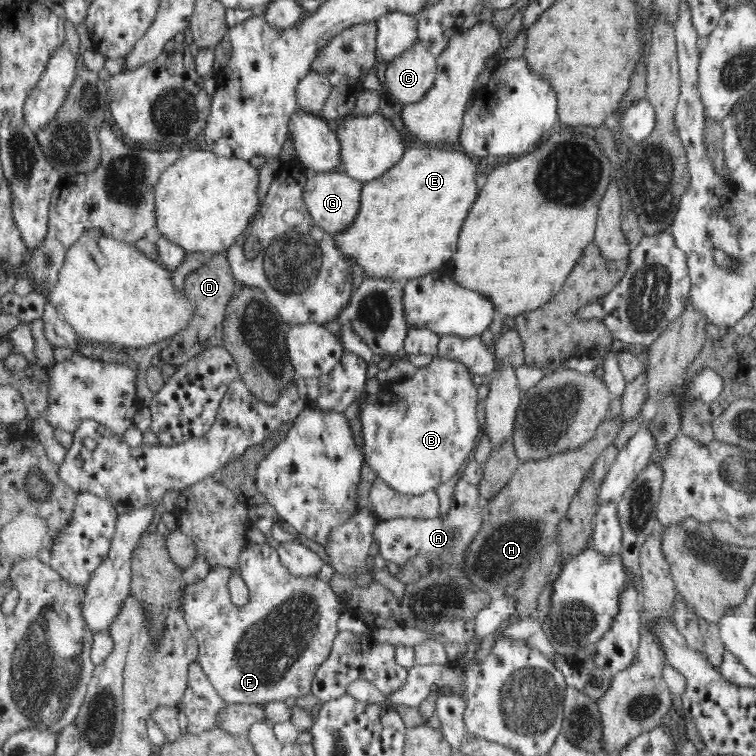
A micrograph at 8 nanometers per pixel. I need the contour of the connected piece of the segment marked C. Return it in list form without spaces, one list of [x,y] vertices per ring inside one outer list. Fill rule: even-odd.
[[[418,40],[412,49],[402,54],[390,64],[380,67],[380,75],[382,83],[386,84],[387,90],[395,97],[394,101],[413,104],[422,101],[428,90],[432,89],[437,78],[437,58],[432,55],[432,52]]]

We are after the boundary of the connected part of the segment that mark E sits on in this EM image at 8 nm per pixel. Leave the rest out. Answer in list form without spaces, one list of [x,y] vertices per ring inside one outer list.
[[[410,148],[404,152],[402,160],[392,166],[391,170],[384,172],[382,176],[375,180],[363,184],[363,190],[360,198],[360,212],[356,214],[355,222],[348,226],[343,232],[332,235],[332,242],[337,250],[342,251],[344,258],[348,262],[357,262],[362,266],[364,278],[370,277],[375,279],[392,279],[393,281],[409,281],[440,268],[446,262],[450,262],[451,257],[456,253],[456,242],[460,240],[460,230],[466,220],[468,213],[472,208],[472,204],[476,202],[478,196],[478,184],[476,184],[476,164],[472,162],[472,158],[460,150],[444,150],[444,148]]]

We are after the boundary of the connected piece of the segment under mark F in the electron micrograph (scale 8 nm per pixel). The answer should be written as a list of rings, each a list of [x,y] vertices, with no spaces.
[[[248,542],[246,546],[241,550],[239,558],[239,572],[244,583],[248,586],[250,592],[250,601],[244,606],[236,606],[232,603],[231,595],[228,589],[228,582],[232,578],[233,571],[225,566],[210,567],[212,570],[208,570],[208,574],[205,578],[189,585],[185,585],[184,589],[184,605],[183,605],[183,617],[186,621],[189,631],[193,634],[197,643],[199,644],[199,656],[197,657],[198,665],[202,667],[204,674],[208,677],[210,684],[214,686],[218,696],[228,703],[256,703],[263,702],[279,702],[284,703],[288,698],[298,698],[306,694],[311,693],[311,682],[316,673],[316,670],[322,666],[328,659],[332,642],[336,636],[336,622],[340,618],[340,614],[344,608],[340,605],[339,598],[334,594],[334,590],[328,583],[312,577],[297,577],[290,574],[287,569],[282,567],[280,563],[280,557],[276,554],[276,549],[271,548],[268,544],[255,544]]]

